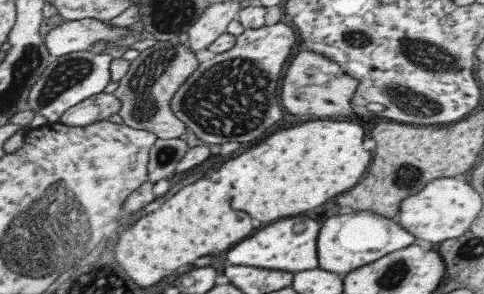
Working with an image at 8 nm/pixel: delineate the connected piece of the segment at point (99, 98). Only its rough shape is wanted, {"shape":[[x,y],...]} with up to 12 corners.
{"shape":[[112,93],[93,95],[58,118],[67,126],[87,126],[118,112]]}

